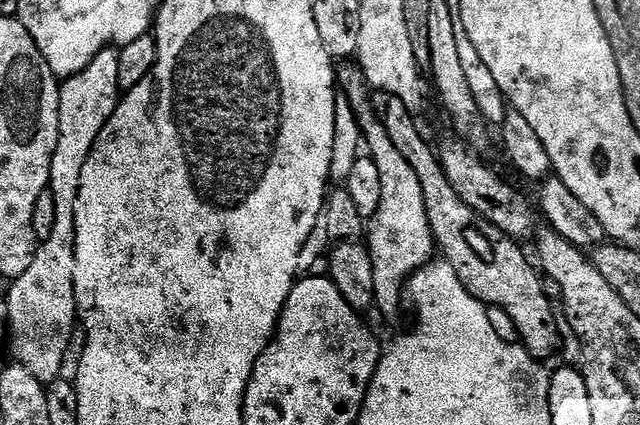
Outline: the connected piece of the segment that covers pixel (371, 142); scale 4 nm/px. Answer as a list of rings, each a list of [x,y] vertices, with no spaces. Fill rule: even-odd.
[[[344,63],[338,69],[338,89],[343,100],[356,112],[356,121],[360,124],[363,144],[372,152],[372,161],[376,164],[376,177],[380,180],[380,214],[376,222],[371,223],[366,244],[374,263],[375,308],[386,320],[392,321],[400,313],[400,292],[406,289],[406,282],[413,273],[423,269],[433,260],[436,241],[432,238],[430,219],[426,215],[426,199],[422,195],[422,183],[414,175],[414,167],[402,159],[402,151],[394,147],[388,128],[382,124],[378,109],[372,106],[373,90],[359,64]]]

